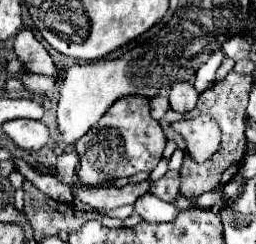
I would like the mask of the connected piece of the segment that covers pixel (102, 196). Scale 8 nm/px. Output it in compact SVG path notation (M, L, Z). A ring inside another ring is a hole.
M57 169L57 173L53 177L57 177L63 185L69 187L75 201L81 201L85 205L91 205L95 209L105 209L105 211L123 207L123 205L133 205L135 199L139 195L145 195L153 185L151 181L141 181L135 185L125 185L121 189L117 189L117 187L83 189L83 185L79 185L79 181L75 181L75 171L71 173L69 169Z

